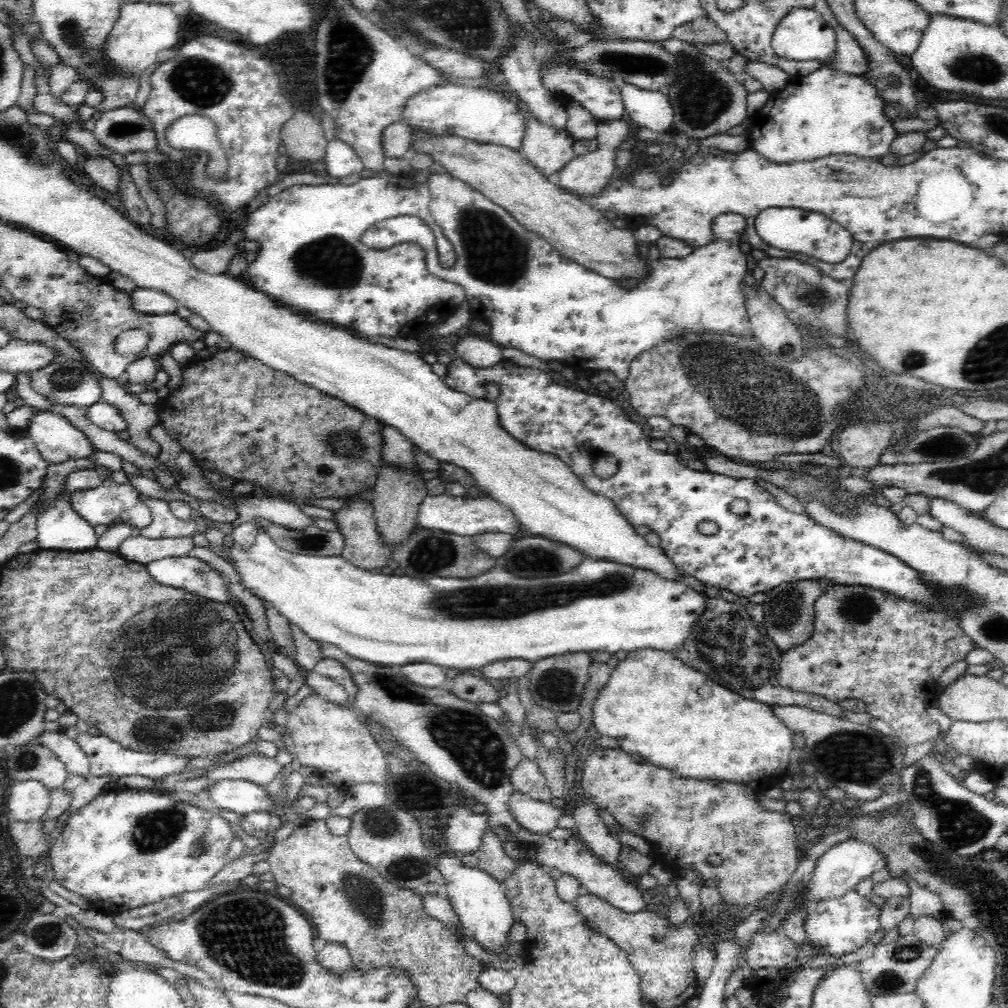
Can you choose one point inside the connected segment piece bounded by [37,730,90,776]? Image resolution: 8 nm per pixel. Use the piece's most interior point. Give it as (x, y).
(67, 749)

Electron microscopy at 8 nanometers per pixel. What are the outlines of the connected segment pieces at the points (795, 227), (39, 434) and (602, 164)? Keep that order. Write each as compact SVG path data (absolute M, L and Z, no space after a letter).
M800 209L764 210L755 222L758 237L768 245L790 253L813 256L826 264L839 264L850 254L853 239L848 230L826 216Z
M50 411L36 414L28 431L48 465L90 458L97 451L81 430Z
M598 146L593 152L576 155L572 157L572 160L568 160L561 168L561 171L555 174L557 177L555 181L564 187L566 191L570 191L573 194L594 194L598 188L602 188L602 186L608 182L608 178L610 178L616 170L614 149L610 150L610 148L600 148Z

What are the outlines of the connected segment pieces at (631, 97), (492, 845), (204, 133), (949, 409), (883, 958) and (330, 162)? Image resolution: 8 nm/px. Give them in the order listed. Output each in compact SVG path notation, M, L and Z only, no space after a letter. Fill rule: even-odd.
M625 82L621 87L621 95L632 121L652 132L668 132L673 124L672 109L661 91Z
M490 824L484 830L480 844L476 846L476 854L478 866L494 878L500 879L514 868L514 860L507 855L504 843Z
M187 116L178 119L167 128L168 142L178 149L206 150L209 154L211 172L224 172L226 157L216 139L214 123L206 117Z
M946 404L928 415L924 414L917 420L915 426L917 426L916 430L924 431L938 426L959 426L976 436L984 432L984 420L964 412L953 404Z
M908 933L890 944L879 943L873 955L858 962L856 967L870 998L908 994L915 992L918 981L924 976L924 972L930 967L937 954L938 947L931 947L918 940L912 933Z
M336 138L328 141L325 156L327 172L336 178L348 178L364 169L356 151L344 141Z

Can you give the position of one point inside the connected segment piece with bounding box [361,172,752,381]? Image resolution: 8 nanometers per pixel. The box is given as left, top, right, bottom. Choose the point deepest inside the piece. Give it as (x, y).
(534, 300)

